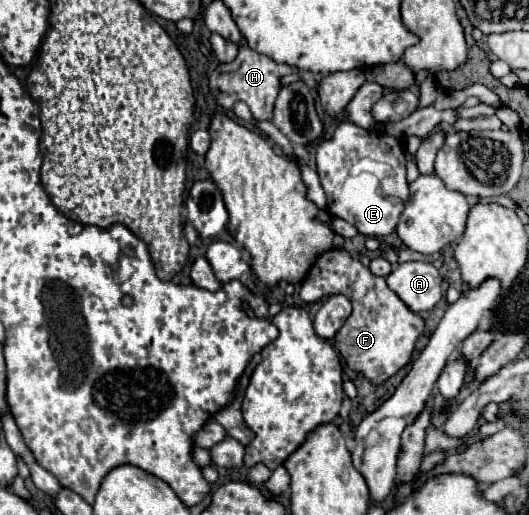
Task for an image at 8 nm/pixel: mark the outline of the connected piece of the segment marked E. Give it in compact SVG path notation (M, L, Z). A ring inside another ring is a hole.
M344 121L336 127L332 139L322 141L318 145L316 163L318 163L320 183L322 183L322 187L328 195L328 207L326 207L328 213L332 209L334 217L340 217L340 219L348 221L350 225L354 225L358 229L358 233L362 233L366 237L386 237L396 229L398 217L404 211L404 197L408 197L404 141L400 141L396 137L390 137L386 133L360 129L358 125L354 125L350 121ZM362 157L370 157L374 161L384 161L384 163L392 165L396 175L380 181L378 191L366 191L360 185L348 183L350 167L356 161L360 161ZM390 197L400 197L402 201L390 201Z

